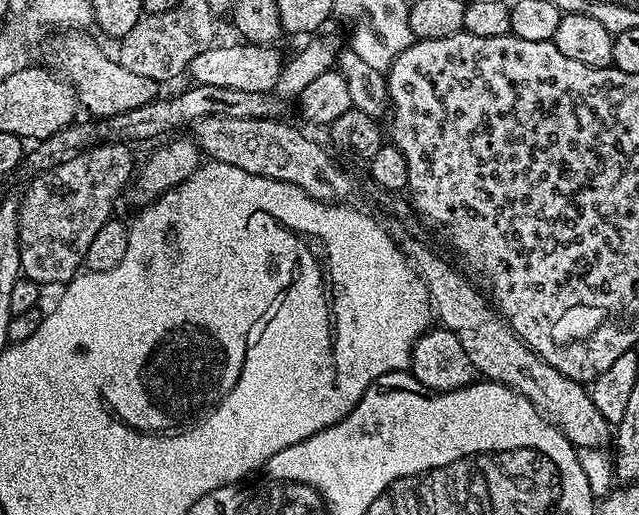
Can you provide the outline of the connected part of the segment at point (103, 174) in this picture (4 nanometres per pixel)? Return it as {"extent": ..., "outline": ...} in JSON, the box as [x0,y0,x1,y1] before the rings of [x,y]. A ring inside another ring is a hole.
{"extent":[18,141,136,287],"outline":[[[117,141],[93,145],[92,148],[76,155],[76,159],[68,159],[68,163],[60,163],[51,170],[44,170],[31,176],[30,186],[27,187],[26,194],[21,194],[18,202],[21,276],[34,280],[41,287],[47,285],[62,287],[73,277],[78,276],[88,255],[88,246],[92,244],[92,239],[96,239],[96,231],[100,231],[100,227],[104,227],[104,223],[111,220],[113,213],[110,212],[113,211],[122,188],[126,184],[126,188],[131,184],[136,161],[134,165],[134,157],[130,154],[130,149],[129,144]]]}

